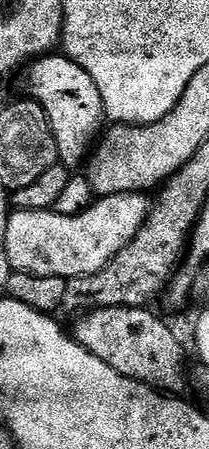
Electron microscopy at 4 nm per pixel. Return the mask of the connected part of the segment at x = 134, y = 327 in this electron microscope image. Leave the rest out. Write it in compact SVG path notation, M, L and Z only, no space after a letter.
M147 307L97 309L80 314L73 338L93 357L105 361L117 373L164 393L179 393L185 387L183 347L171 327Z

